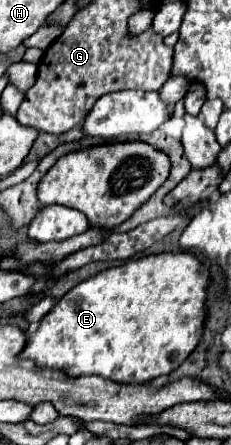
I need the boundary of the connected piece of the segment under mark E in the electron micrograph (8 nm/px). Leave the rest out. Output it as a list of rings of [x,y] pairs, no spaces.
[[[164,252],[164,254],[156,254],[156,256],[144,256],[144,258],[138,258],[138,260],[128,260],[122,266],[106,268],[106,270],[98,272],[96,276],[80,282],[72,290],[68,290],[54,304],[54,308],[40,320],[40,328],[26,336],[26,346],[18,356],[22,360],[34,360],[36,366],[44,368],[44,370],[60,370],[60,372],[68,374],[70,378],[96,374],[96,376],[102,376],[106,380],[118,382],[118,384],[146,384],[156,376],[164,376],[164,374],[170,374],[172,370],[176,370],[188,358],[188,354],[196,348],[196,344],[200,340],[200,334],[202,334],[202,322],[204,322],[204,316],[206,316],[206,310],[204,310],[204,298],[206,298],[204,288],[206,288],[206,284],[208,284],[208,270],[190,252]]]

